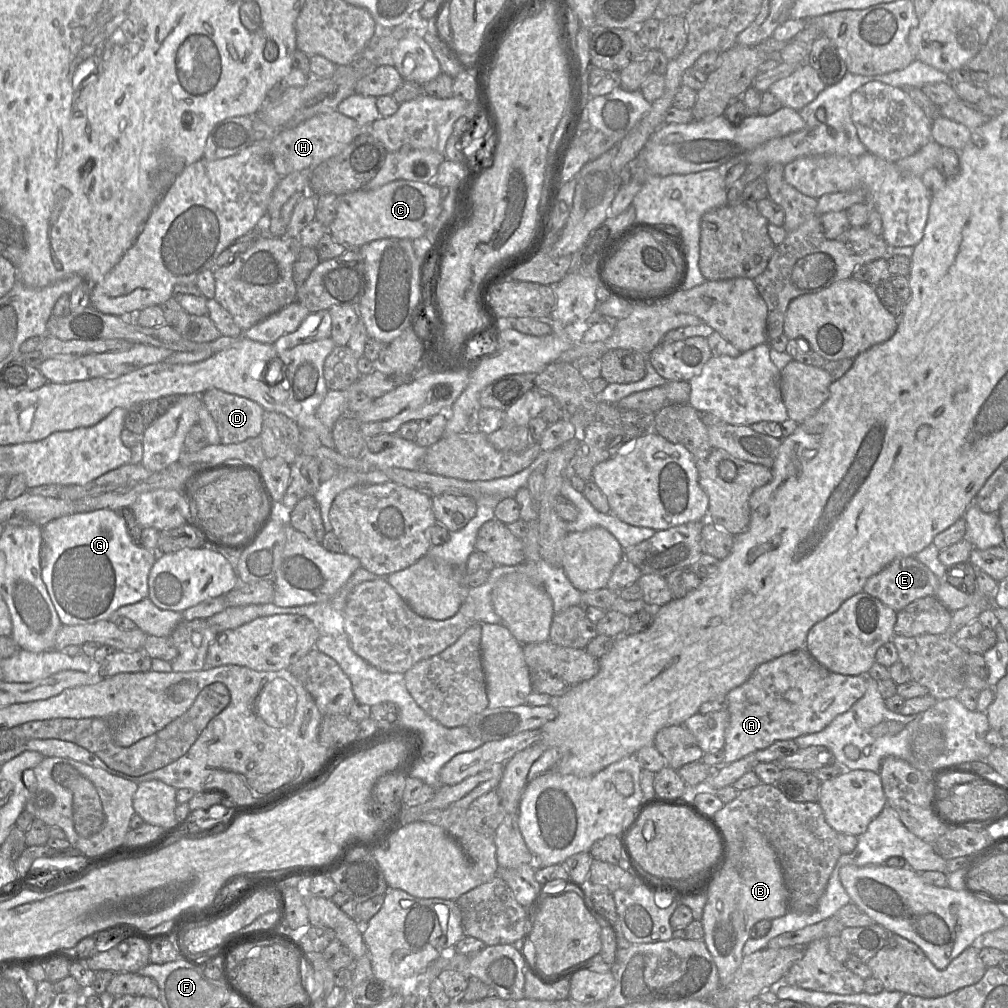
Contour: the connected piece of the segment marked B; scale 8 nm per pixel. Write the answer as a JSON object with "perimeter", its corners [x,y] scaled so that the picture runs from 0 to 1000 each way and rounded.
{"perimeter":[[[738,818],[734,820],[734,825],[736,827],[735,835],[730,832],[722,836],[721,854],[704,879],[694,913],[698,923],[697,934],[712,961],[714,978],[723,976],[734,959],[738,950],[737,939],[740,934],[745,931],[746,920],[757,912],[773,911],[783,904],[783,886],[769,843],[751,822]]]}

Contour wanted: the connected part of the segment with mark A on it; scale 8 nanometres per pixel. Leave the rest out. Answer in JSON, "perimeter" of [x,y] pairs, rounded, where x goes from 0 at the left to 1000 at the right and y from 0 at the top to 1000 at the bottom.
{"perimeter":[[[792,644],[753,660],[736,680],[720,689],[723,718],[719,725],[718,758],[724,758],[770,735],[788,734],[813,726],[829,710],[841,705],[860,684],[860,670],[836,670],[824,667],[812,658],[800,644]]]}

